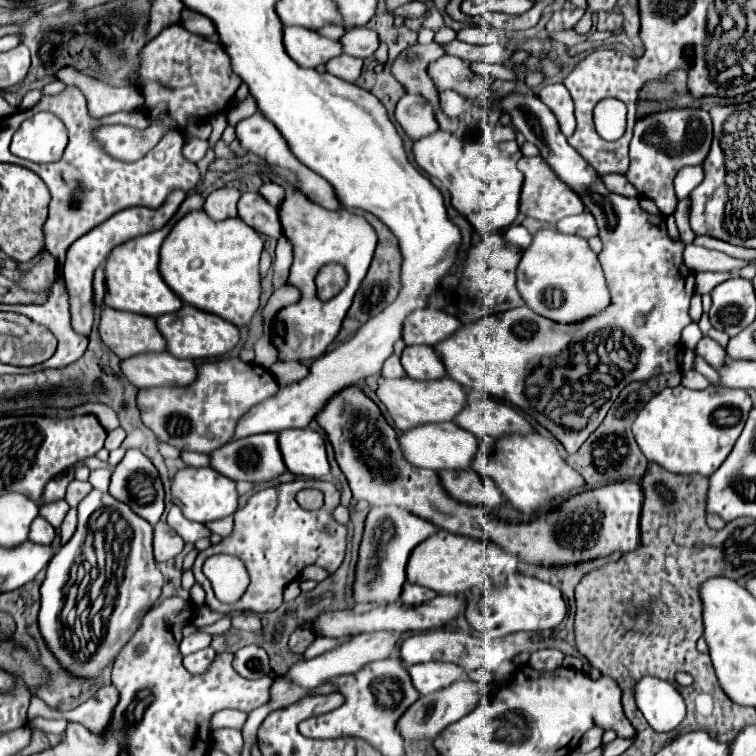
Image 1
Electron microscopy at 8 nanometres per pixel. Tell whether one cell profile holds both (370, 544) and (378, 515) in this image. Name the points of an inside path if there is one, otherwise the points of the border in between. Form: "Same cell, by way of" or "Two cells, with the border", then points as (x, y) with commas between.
Same cell, by way of (369, 529)

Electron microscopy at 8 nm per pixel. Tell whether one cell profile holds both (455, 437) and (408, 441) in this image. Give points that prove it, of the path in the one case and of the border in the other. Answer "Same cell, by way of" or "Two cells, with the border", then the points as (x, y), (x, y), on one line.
Same cell, by way of (432, 434)

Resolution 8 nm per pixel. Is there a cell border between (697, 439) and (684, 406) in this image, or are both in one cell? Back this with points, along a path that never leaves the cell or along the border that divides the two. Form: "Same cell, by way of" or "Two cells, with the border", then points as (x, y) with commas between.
Same cell, by way of (697, 419)

